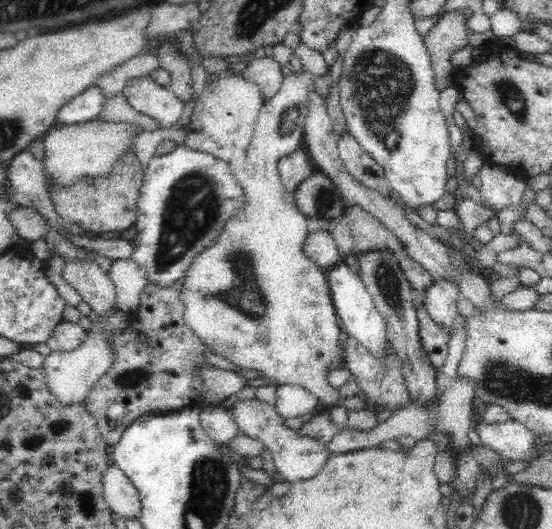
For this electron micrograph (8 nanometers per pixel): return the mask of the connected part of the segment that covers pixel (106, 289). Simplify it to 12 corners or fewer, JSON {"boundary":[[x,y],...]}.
{"boundary":[[67,262],[62,279],[99,318],[116,287],[97,262]]}

